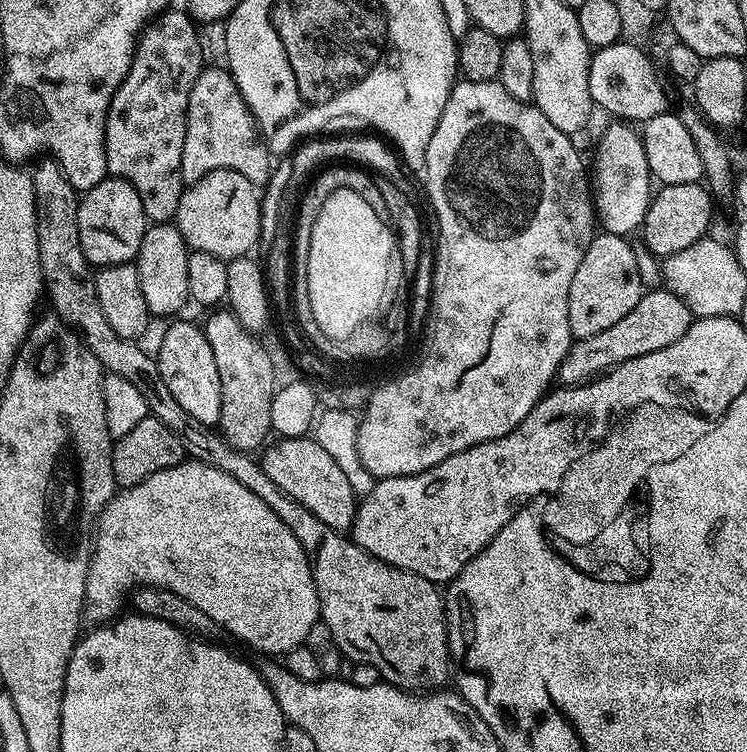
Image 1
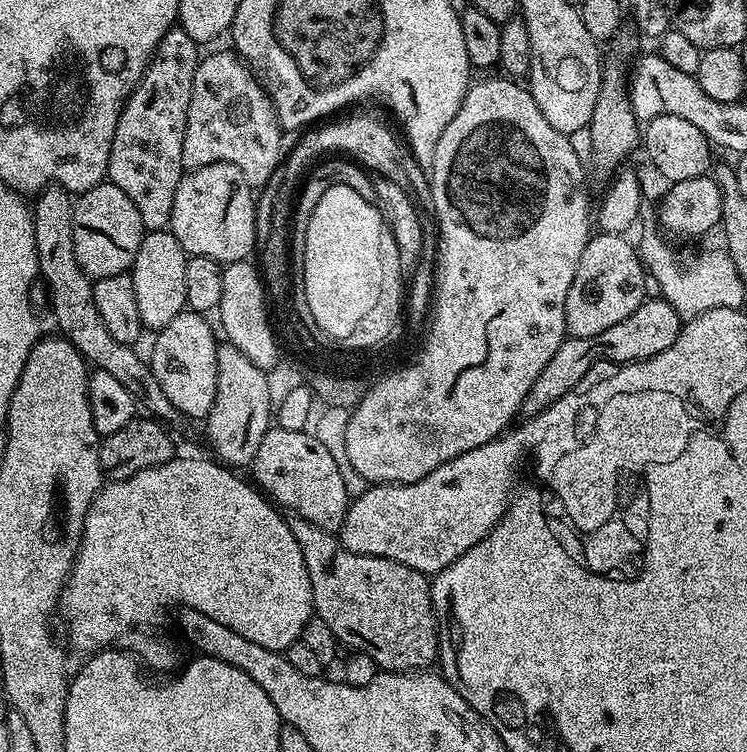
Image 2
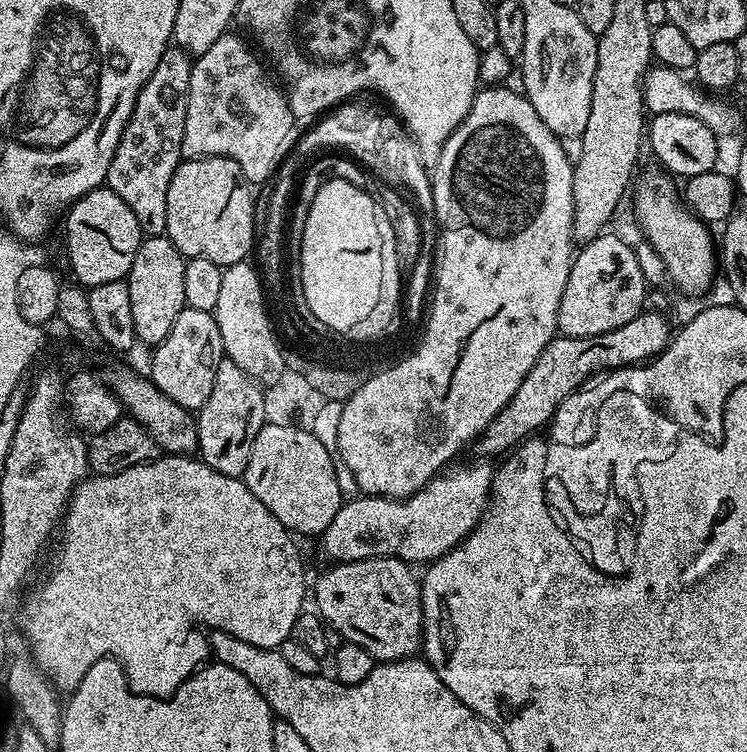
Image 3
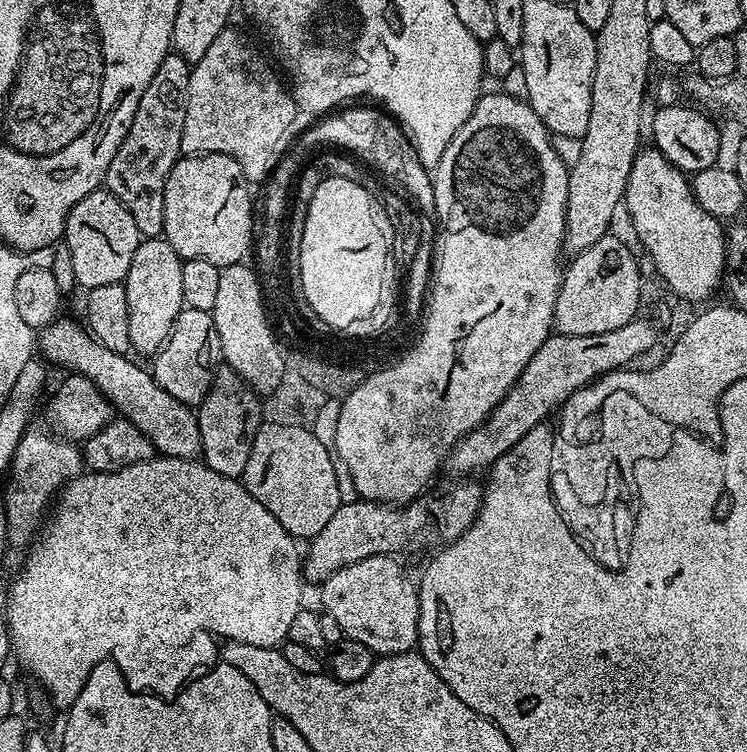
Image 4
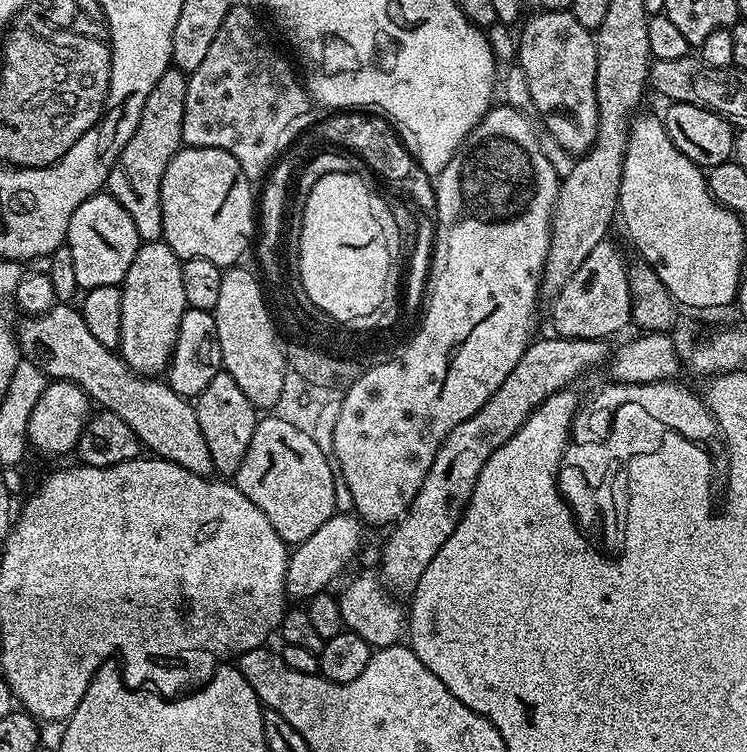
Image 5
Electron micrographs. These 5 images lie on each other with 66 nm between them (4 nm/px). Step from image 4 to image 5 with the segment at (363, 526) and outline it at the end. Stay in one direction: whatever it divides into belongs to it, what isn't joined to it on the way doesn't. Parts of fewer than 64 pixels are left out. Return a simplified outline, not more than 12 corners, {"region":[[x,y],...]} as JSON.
{"region":[[334,514],[291,549],[285,593],[308,602],[355,558],[364,536]]}

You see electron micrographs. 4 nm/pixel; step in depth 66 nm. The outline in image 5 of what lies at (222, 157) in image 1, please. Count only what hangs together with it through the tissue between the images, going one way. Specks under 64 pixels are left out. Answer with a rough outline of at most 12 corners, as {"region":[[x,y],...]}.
{"region":[[237,3],[188,76],[182,141],[256,182],[313,101]]}

